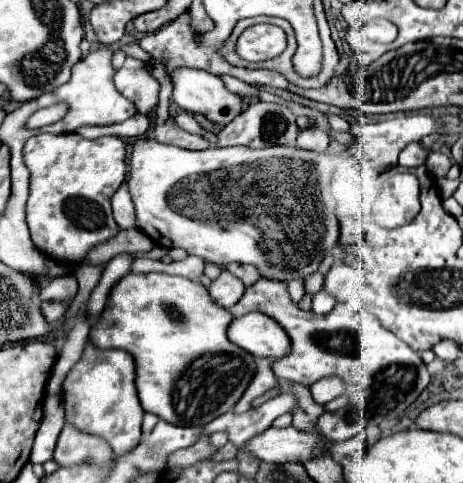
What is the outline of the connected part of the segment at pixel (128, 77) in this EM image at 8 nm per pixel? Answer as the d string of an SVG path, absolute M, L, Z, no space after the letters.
M127 57L127 65L115 73L115 87L135 103L139 113L151 115L151 109L157 105L159 83L145 65L139 65L133 57Z

